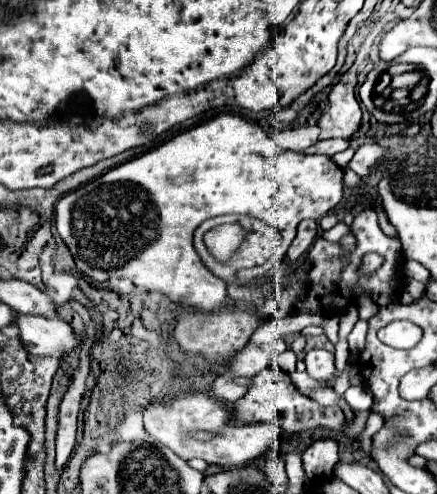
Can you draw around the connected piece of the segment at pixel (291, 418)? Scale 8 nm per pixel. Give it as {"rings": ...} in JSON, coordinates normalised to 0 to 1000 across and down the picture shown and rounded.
{"rings":[[[632,735],[613,739],[604,751],[595,751],[581,763],[563,765],[565,796],[535,820],[535,844],[549,856],[581,856],[581,852],[613,852],[627,860],[650,864],[654,872],[714,872],[714,868],[755,868],[769,877],[792,872],[792,844],[787,832],[764,824],[737,824],[723,812],[696,804],[673,783],[664,759],[645,751]]]}

